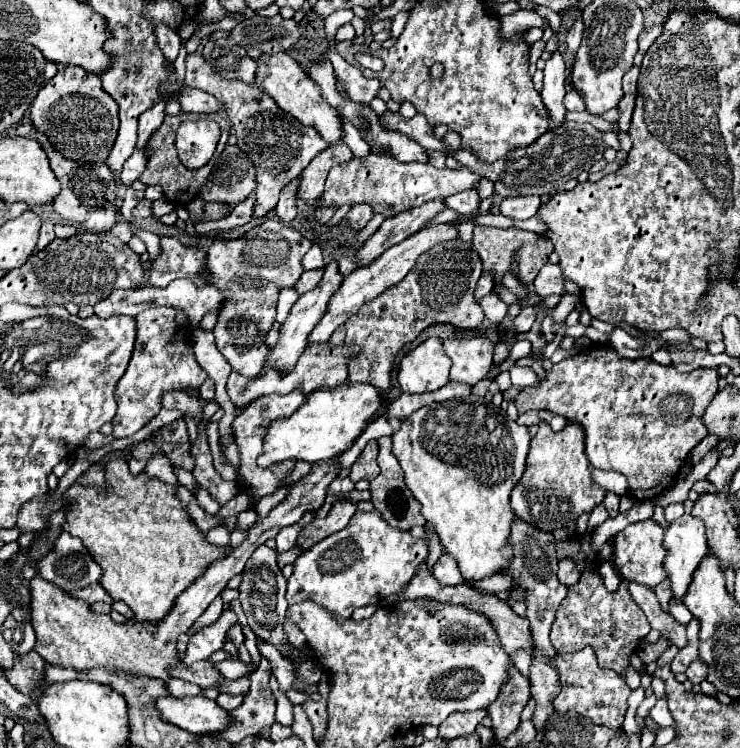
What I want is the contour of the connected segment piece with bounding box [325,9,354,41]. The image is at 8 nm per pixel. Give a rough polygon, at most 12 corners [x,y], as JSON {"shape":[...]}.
{"shape":[[350,9],[335,11],[325,19],[328,41],[335,40],[337,29],[354,18]]}

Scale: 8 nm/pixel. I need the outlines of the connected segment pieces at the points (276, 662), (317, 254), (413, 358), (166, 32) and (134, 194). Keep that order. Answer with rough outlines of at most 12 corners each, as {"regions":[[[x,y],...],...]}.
{"regions":[[[259,644],[259,654],[271,664],[281,690],[291,688],[291,662],[275,646]],[[315,244],[303,256],[303,270],[325,268],[321,248]],[[429,338],[401,360],[407,394],[449,382],[451,360],[441,338]],[[165,22],[155,24],[157,46],[175,62],[181,38]],[[130,187],[123,198],[120,208],[122,218],[131,220],[131,212],[144,191]]]}

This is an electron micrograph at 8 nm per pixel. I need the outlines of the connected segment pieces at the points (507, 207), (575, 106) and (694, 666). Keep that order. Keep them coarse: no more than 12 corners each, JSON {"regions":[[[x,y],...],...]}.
{"regions":[[[539,196],[505,198],[503,216],[527,220],[537,214]],[[573,90],[563,104],[567,110],[583,112],[583,98]],[[693,660],[685,674],[691,684],[707,678],[707,666]]]}

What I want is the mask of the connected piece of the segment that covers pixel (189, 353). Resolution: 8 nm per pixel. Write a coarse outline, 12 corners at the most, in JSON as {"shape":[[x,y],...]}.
{"shape":[[175,308],[137,316],[137,342],[115,388],[113,438],[133,436],[169,390],[207,372]]}

